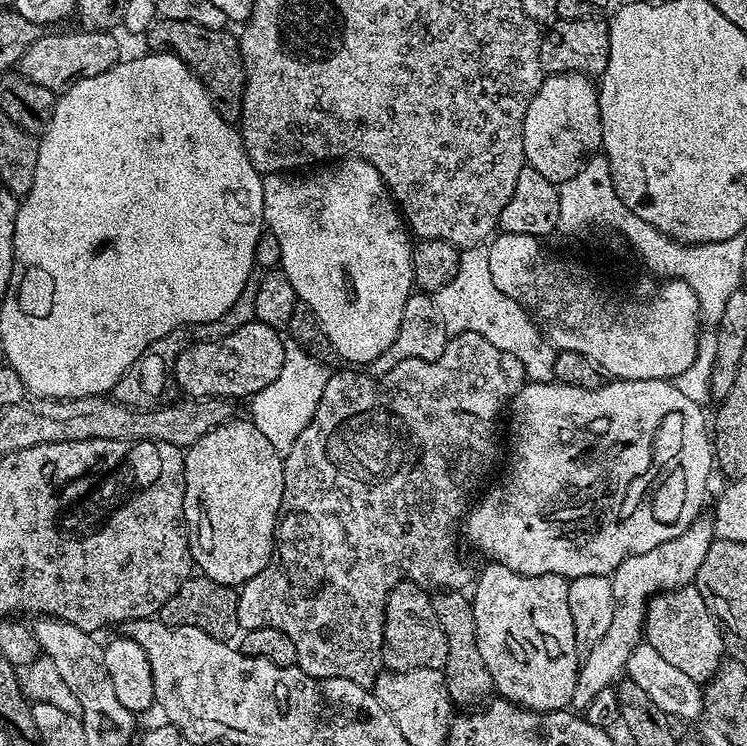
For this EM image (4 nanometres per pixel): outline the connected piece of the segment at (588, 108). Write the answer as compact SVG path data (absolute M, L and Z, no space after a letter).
M580 72L551 73L530 102L523 120L525 163L548 181L568 181L600 147L599 91L593 79Z

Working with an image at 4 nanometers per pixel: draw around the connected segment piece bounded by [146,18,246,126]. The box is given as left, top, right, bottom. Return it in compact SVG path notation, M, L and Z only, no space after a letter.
M157 18L148 28L148 52L171 52L206 86L218 114L227 124L236 126L242 114L242 98L246 86L246 70L240 57L240 42L228 30L206 30L206 26L194 26L194 22L178 22Z

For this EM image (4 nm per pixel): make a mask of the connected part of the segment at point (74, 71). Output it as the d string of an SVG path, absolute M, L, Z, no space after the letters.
M111 31L60 32L57 36L41 34L38 42L22 54L18 71L21 76L30 78L30 82L38 82L38 86L46 86L46 90L60 94L74 81L82 78L95 78L97 74L106 74L121 59L120 44Z

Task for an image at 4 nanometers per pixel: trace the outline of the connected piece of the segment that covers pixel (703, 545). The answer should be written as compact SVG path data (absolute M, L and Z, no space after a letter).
M697 518L680 536L662 542L652 550L633 552L616 567L610 579L614 590L614 618L606 629L606 634L598 641L592 651L585 653L581 661L579 676L575 682L574 698L571 707L582 712L596 694L596 688L606 690L621 679L628 667L628 658L641 643L644 634L644 615L648 602L659 592L671 592L674 588L691 585L696 578L706 550L710 550L714 539L712 521L708 518Z

